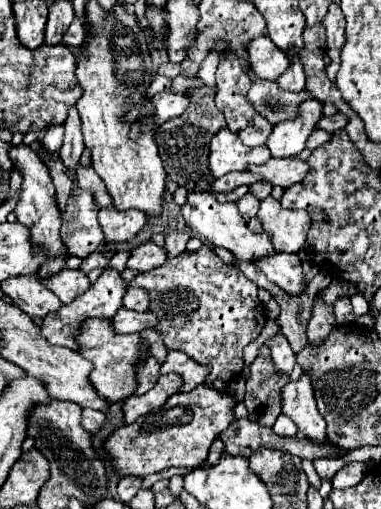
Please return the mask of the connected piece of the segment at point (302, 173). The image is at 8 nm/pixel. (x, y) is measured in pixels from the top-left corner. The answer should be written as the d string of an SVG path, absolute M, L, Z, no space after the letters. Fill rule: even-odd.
M270 159L268 163L256 167L250 167L252 173L260 175L262 181L270 181L272 185L280 185L280 187L290 187L298 181L302 181L306 177L306 173L310 171L310 165L302 159Z

